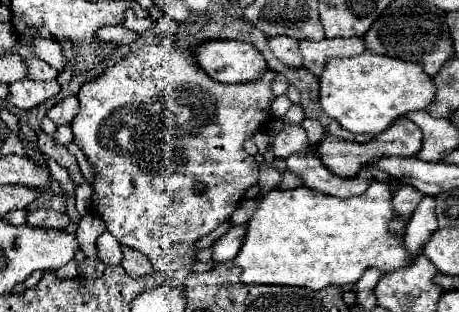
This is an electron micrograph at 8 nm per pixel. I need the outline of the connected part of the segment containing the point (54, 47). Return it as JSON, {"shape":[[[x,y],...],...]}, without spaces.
{"shape":[[[36,38],[36,42],[32,42],[32,50],[36,50],[36,56],[48,62],[50,66],[54,66],[58,72],[64,70],[66,60],[62,56],[58,42],[52,42],[50,38]]]}

